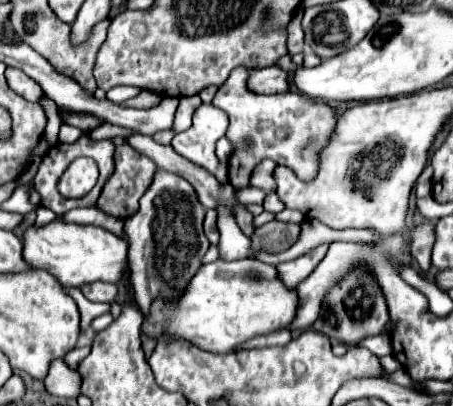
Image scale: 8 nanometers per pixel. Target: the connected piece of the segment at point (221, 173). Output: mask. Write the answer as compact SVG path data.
M201 105L193 115L191 129L177 133L171 141L173 149L191 159L193 163L199 163L203 169L211 171L219 181L229 181L229 167L221 163L215 155L215 143L225 135L229 125L229 119L223 111L219 111L213 105Z

